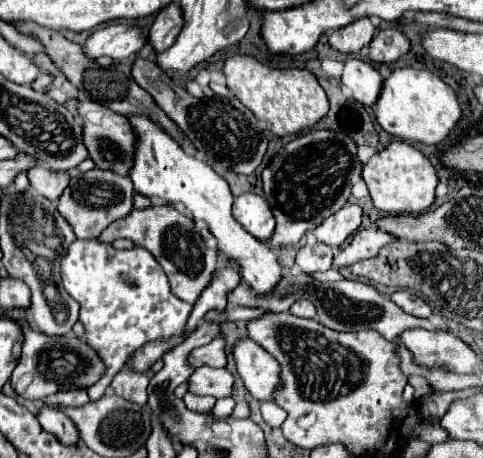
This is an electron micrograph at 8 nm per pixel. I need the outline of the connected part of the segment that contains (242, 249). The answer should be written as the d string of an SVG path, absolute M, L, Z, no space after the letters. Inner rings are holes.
M127 116L127 120L133 128L133 134L137 134L133 168L129 172L135 184L135 192L145 196L161 196L169 204L181 202L195 220L207 222L211 234L219 240L217 248L241 266L243 282L247 282L253 292L261 292L261 296L265 296L265 292L271 292L277 286L277 280L281 280L281 266L275 252L271 252L257 238L249 236L249 232L245 232L245 228L241 228L241 224L233 218L233 194L227 180L219 176L207 162L185 154L183 148L161 126L153 124L153 120L147 120L147 116ZM157 170L169 170L169 174Z

